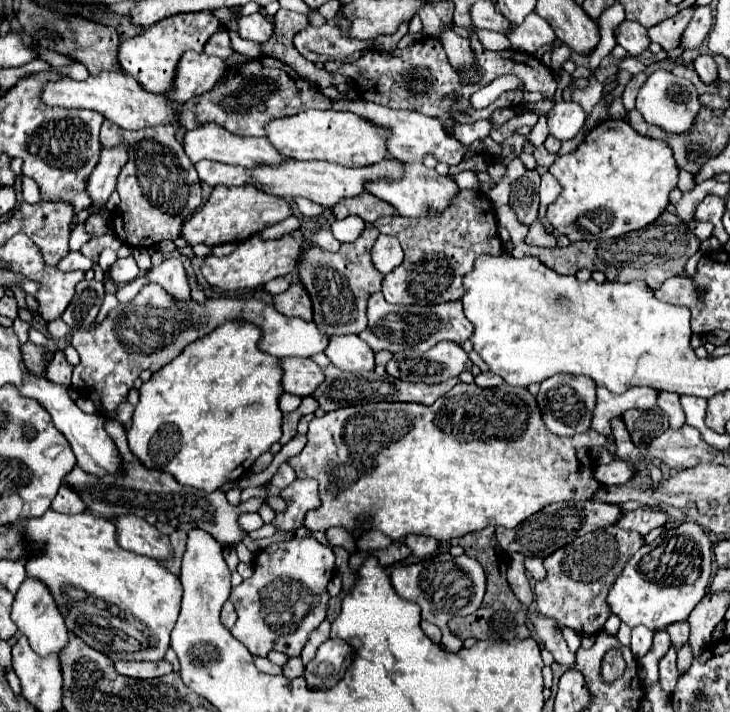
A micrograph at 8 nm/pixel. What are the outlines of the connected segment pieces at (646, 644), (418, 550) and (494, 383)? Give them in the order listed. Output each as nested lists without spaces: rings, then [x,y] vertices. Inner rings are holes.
[[[638,625],[638,627],[632,629],[630,649],[632,649],[632,653],[634,653],[638,659],[644,657],[644,655],[650,651],[650,647],[652,647],[652,637],[654,637],[654,631],[646,629],[644,625]]]
[[[408,535],[406,545],[412,549],[412,555],[424,559],[426,555],[432,555],[438,549],[438,541],[424,535]]]
[[[480,373],[480,375],[476,377],[476,385],[482,387],[482,389],[486,389],[486,387],[498,387],[498,385],[502,385],[502,383],[504,383],[502,377],[498,377],[498,375],[494,375],[494,373]]]

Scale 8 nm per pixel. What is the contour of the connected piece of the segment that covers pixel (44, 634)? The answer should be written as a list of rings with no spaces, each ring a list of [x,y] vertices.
[[[26,579],[20,585],[16,599],[14,599],[14,605],[12,605],[12,621],[18,625],[18,633],[30,641],[30,647],[40,657],[48,657],[50,653],[60,655],[62,649],[68,645],[70,633],[68,633],[68,627],[64,625],[64,617],[60,615],[46,585],[36,579]]]

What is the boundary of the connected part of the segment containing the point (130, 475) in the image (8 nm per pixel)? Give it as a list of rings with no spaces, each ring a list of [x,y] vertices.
[[[126,463],[126,475],[106,475],[102,479],[92,477],[84,473],[82,469],[74,467],[68,475],[66,481],[74,487],[74,491],[82,497],[86,507],[102,517],[116,517],[122,513],[134,513],[138,517],[146,517],[150,513],[162,515],[170,521],[180,521],[180,523],[196,523],[196,527],[208,531],[214,535],[214,539],[222,545],[238,545],[244,541],[248,535],[238,519],[244,513],[258,513],[258,509],[266,503],[264,499],[248,499],[246,503],[240,505],[230,505],[226,499],[226,491],[218,489],[214,493],[202,493],[198,489],[190,489],[188,485],[178,485],[174,477],[168,473],[162,473],[158,469],[146,469],[140,463]]]

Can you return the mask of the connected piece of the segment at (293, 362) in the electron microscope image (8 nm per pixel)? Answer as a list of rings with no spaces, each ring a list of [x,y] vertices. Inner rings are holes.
[[[282,357],[280,365],[284,369],[282,387],[286,393],[298,395],[298,397],[308,397],[324,381],[322,367],[316,365],[312,359]]]

